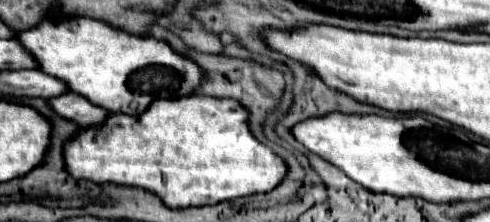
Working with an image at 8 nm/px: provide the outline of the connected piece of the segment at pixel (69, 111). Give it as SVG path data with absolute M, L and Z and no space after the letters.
M68 92L68 94L62 94L60 98L52 98L50 106L60 116L76 122L82 128L100 126L108 118L108 110L104 110L100 106L94 106L92 102L88 102L88 98L84 98L78 92Z

